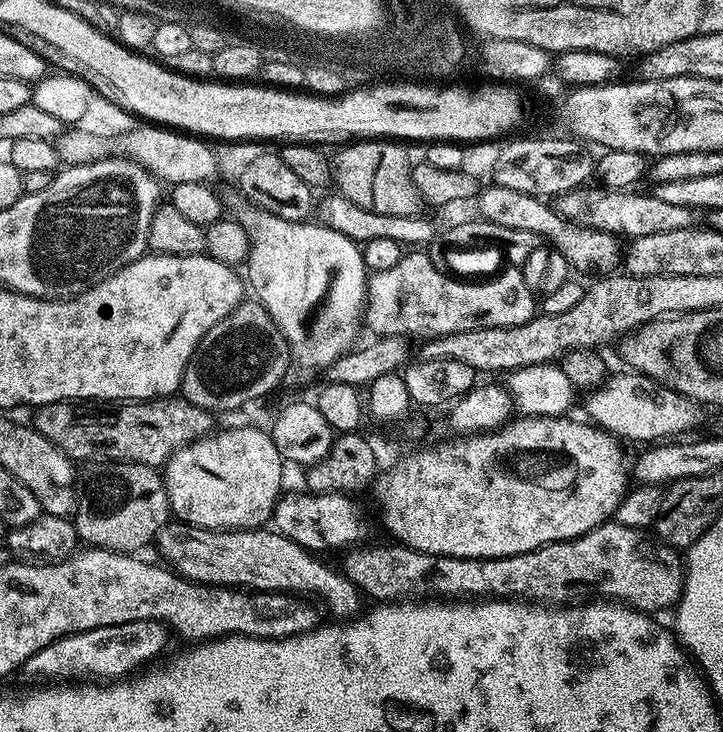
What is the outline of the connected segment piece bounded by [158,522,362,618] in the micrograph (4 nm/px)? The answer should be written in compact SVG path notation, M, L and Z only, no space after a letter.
M170 522L161 530L158 537L160 552L165 556L167 563L185 580L197 584L218 584L226 588L238 588L253 592L290 592L293 594L308 594L313 592L321 596L328 603L328 608L336 618L352 618L361 611L360 600L362 593L355 588L349 580L339 571L327 568L323 559L317 558L307 548L298 546L289 536L273 530L271 527L263 528L233 528L231 530L213 530L211 528L196 528L192 524Z

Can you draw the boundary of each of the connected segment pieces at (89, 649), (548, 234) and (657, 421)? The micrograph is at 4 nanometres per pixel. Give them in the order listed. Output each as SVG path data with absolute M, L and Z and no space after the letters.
M159 620L102 626L55 640L50 646L31 656L26 668L40 676L60 676L56 678L124 678L155 661L155 656L167 646L168 636L170 637L169 629Z
M495 186L485 187L480 195L475 197L474 205L483 219L498 226L510 226L510 230L530 230L541 241L557 248L566 258L569 269L580 272L600 272L596 274L612 274L621 267L620 244L617 237L609 232L599 232L586 226L578 226L556 213L555 207L547 199L530 194L522 194L518 190L506 190Z
M623 370L617 376L609 375L599 387L587 393L588 401L584 408L588 411L587 419L597 428L627 440L654 440L662 442L673 437L672 434L692 428L696 424L697 405L682 394L670 390L664 384L657 384L641 372Z

